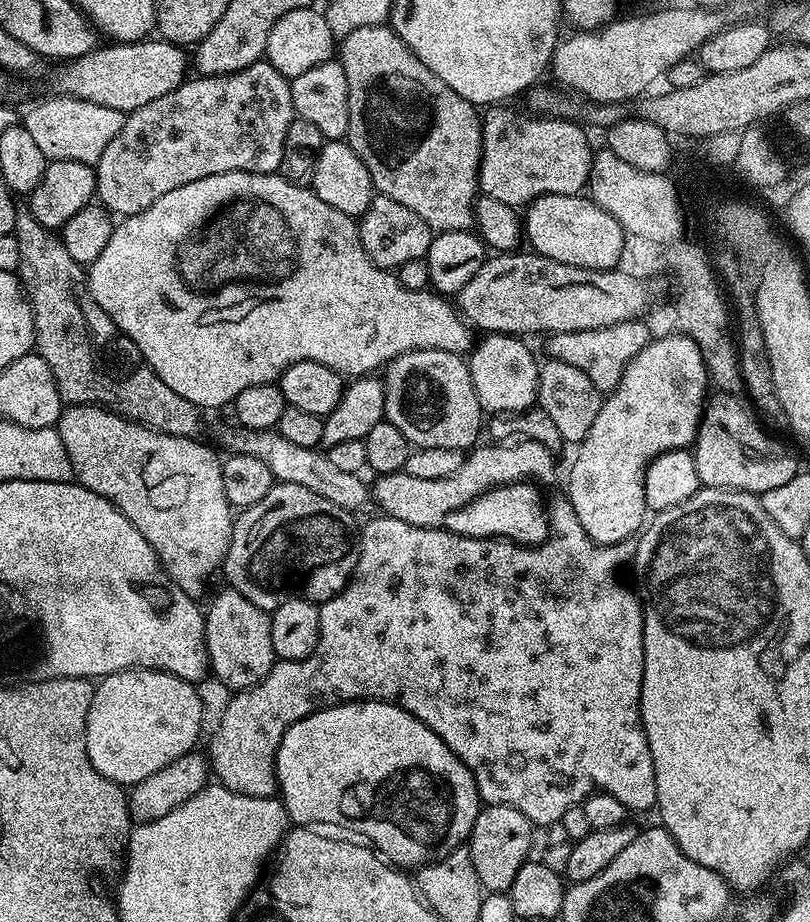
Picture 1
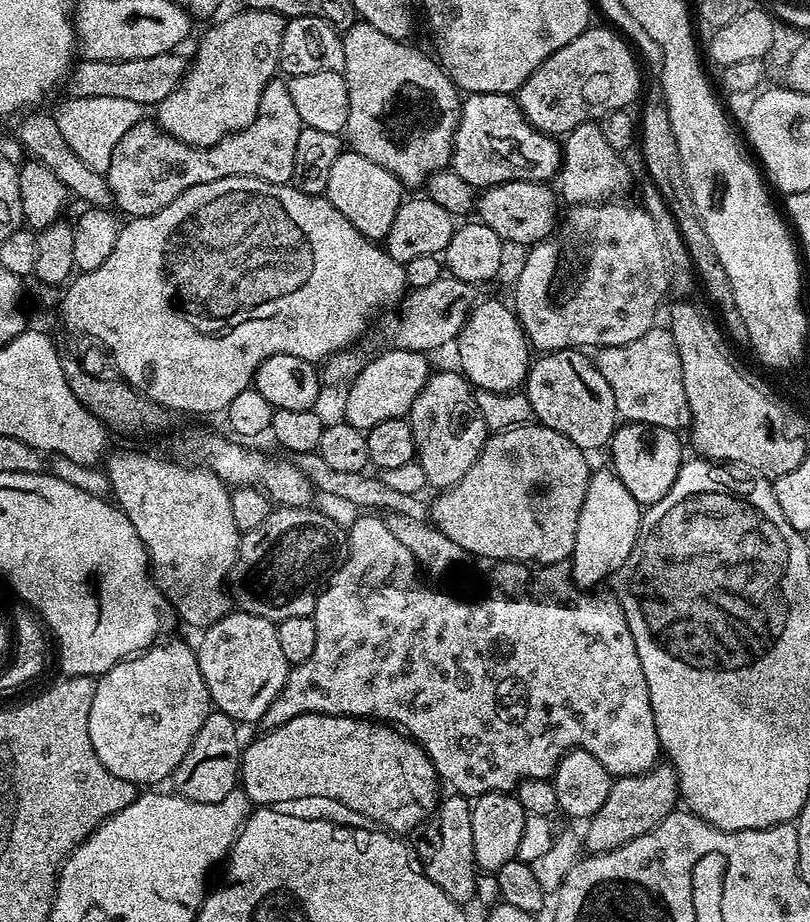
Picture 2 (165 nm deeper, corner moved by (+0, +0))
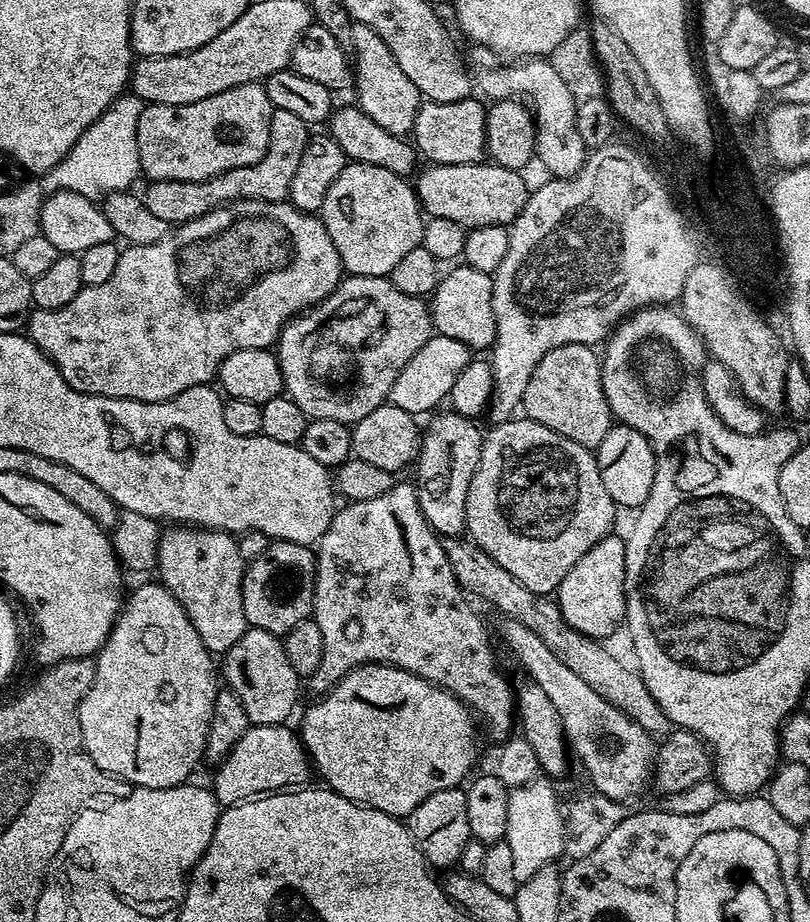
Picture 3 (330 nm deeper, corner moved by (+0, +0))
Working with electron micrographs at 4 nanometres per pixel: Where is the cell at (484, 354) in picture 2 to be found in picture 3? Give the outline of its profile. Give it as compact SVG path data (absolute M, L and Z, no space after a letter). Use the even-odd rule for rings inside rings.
M452 266L443 273L430 297L432 327L446 338L462 342L469 350L491 349L496 341L496 319L492 301L492 276L467 266ZM460 267L460 268L456 268Z

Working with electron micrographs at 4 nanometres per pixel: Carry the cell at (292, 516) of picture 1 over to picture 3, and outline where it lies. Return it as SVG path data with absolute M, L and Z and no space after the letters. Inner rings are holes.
M273 540L267 550L258 554L258 558L247 561L242 582L242 610L246 614L249 625L258 630L266 630L270 634L283 637L298 622L309 619L313 615L312 603L316 600L316 554L309 545L285 540Z

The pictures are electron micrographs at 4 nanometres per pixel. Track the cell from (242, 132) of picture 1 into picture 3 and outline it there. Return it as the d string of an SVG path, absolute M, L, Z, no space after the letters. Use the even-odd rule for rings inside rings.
M275 110L270 122L270 146L266 146L266 154L254 166L242 166L238 170L228 170L226 174L218 174L202 182L174 182L173 180L154 180L142 192L146 210L150 214L162 218L169 226L185 224L202 214L224 204L232 204L235 200L265 200L266 202L287 201L290 182L298 170L298 162L302 158L302 150L306 150L306 142L310 139L310 125L302 122L287 110Z

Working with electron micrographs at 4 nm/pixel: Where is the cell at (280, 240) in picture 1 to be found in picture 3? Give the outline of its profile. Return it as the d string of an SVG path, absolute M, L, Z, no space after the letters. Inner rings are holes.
M235 200L232 204L224 204L221 208L210 210L190 222L175 225L168 235L163 236L158 242L125 247L120 253L114 274L110 274L106 282L98 286L85 284L78 294L74 294L71 302L66 302L66 306L58 310L36 308L29 315L26 335L55 362L62 378L74 390L88 392L92 396L109 396L138 402L162 402L182 394L182 390L190 390L190 386L212 384L217 379L222 362L230 354L234 354L234 350L271 349L279 340L280 331L288 321L302 312L307 312L315 304L321 304L339 286L344 275L345 270L338 258L338 250L334 250L334 242L330 242L330 234L319 215L298 210L294 205L282 200L278 202Z

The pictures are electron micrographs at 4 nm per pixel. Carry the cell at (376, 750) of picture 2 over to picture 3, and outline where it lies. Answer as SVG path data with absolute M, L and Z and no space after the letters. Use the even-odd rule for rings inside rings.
M257 724L250 726L246 734L238 738L215 772L216 777L210 781L210 787L216 794L216 801L222 806L231 806L265 794L307 785L310 761L299 735L293 729L291 732L284 724Z

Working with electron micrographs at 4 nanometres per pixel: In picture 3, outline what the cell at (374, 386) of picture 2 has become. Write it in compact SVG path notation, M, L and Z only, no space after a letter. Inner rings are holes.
M439 334L432 335L426 346L422 346L422 350L418 350L418 354L414 354L414 358L406 362L406 366L402 366L402 374L398 374L392 387L390 403L398 406L398 410L406 410L417 418L423 417L423 412L431 413L439 409L441 407L439 404L443 400L445 403L451 397L454 382L458 374L462 374L469 359L470 350L462 342ZM431 408L436 409L431 410Z

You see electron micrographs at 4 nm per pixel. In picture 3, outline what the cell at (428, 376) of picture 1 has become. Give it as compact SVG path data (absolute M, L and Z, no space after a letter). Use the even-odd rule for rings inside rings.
M451 410L444 411L436 414L441 416L433 415L428 428L426 424L423 429L420 451L414 461L414 480L422 514L432 531L445 538L459 537L465 531L466 494L480 461L484 438L481 429L476 429L475 419L460 416Z

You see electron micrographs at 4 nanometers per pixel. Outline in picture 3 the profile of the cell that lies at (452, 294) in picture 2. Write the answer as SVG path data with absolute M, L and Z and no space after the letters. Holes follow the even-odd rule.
M348 274L341 279L339 286L321 304L315 304L307 312L302 312L299 316L294 316L288 321L288 324L280 331L280 338L274 345L274 351L282 370L284 392L294 402L298 402L298 406L302 406L302 410L308 417L314 420L334 418L334 422L342 422L351 426L362 418L366 418L366 414L370 414L370 410L378 410L378 406L386 403L391 397L392 387L398 374L402 374L402 366L406 366L406 362L410 362L410 358L414 358L414 354L418 354L418 350L422 350L422 346L426 346L426 342L432 335L434 335L432 310L427 299L402 294L402 290L398 290L398 286L394 286L388 276L353 276Z

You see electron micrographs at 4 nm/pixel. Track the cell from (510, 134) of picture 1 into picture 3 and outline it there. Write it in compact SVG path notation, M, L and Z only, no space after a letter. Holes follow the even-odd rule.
M467 98L454 102L442 102L441 104L421 103L416 121L410 133L414 141L414 147L425 161L432 164L479 164L485 159L484 147L484 117L485 105L479 104L475 98Z

